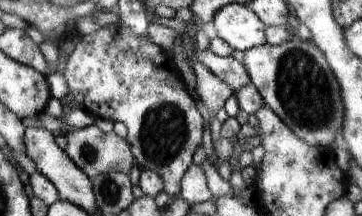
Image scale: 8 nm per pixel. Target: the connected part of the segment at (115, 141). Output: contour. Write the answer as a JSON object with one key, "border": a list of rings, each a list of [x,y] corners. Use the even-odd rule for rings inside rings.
{"border":[[[96,124],[90,127],[67,130],[65,152],[68,157],[90,178],[108,172],[122,172],[134,176],[137,169],[129,143],[112,132],[102,132]]]}

